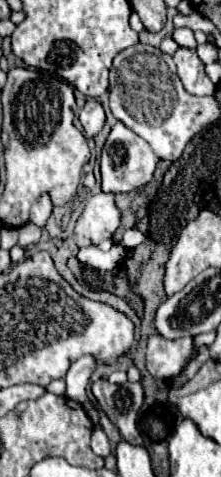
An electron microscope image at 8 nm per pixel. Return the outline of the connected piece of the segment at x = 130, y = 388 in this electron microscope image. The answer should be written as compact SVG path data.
M97 380L92 384L96 405L115 423L121 437L134 445L142 445L143 437L139 429L143 387L141 383L125 381L123 385L111 385L107 380Z

